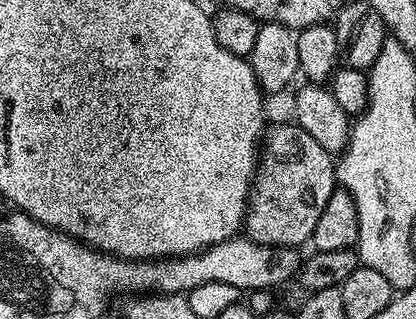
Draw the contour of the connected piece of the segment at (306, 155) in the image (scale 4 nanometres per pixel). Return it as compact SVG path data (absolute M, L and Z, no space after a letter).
M293 122L269 126L258 155L253 188L249 192L244 214L243 232L259 245L307 246L327 200L337 187L333 154L325 151Z

